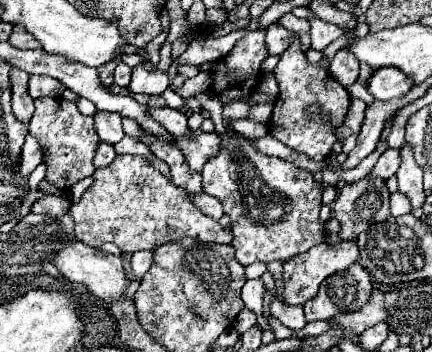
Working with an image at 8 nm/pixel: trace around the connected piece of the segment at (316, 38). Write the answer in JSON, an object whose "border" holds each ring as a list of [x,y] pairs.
{"border":[[[318,17],[310,21],[310,37],[312,37],[312,49],[316,51],[324,51],[326,45],[330,45],[334,39],[338,39],[344,31],[332,23],[320,21]]]}

